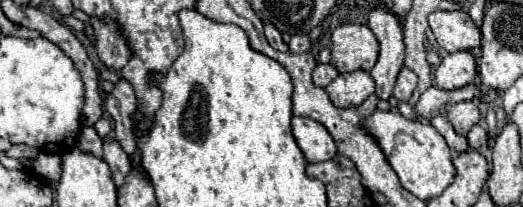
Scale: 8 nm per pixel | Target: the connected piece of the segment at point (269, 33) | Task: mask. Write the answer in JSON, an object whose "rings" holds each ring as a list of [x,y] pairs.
{"rings":[[[264,23],[264,35],[266,35],[268,43],[270,43],[274,49],[278,49],[278,51],[288,51],[288,45],[282,41],[280,31],[278,31],[272,23]]]}

